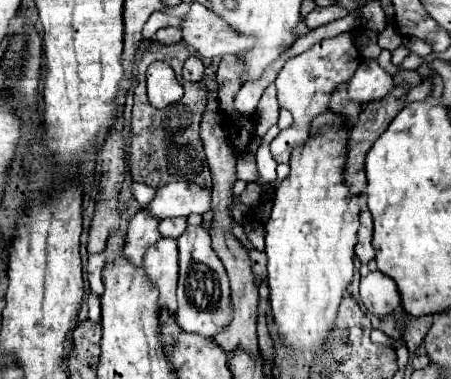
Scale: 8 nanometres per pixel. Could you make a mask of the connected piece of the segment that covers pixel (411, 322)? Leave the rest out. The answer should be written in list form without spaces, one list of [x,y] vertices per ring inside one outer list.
[[[401,313],[399,319],[401,319],[401,323],[405,323],[405,327],[403,327],[403,339],[407,343],[407,349],[413,353],[413,351],[419,349],[427,329],[433,323],[433,317],[429,315],[429,317],[417,317],[417,319],[413,319],[407,313]]]

